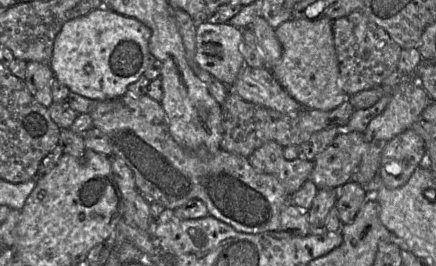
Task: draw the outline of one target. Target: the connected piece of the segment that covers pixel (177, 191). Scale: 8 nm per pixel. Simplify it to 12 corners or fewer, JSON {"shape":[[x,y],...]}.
{"shape":[[161,103],[90,116],[147,201],[201,200],[238,232],[279,228],[291,195],[222,149],[183,148]]}

